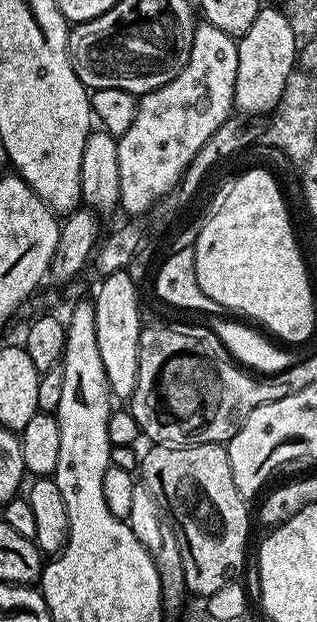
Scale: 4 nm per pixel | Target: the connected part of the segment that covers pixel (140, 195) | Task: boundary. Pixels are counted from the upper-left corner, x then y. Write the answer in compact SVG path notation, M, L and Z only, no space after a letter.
M206 21L196 22L193 49L189 53L185 69L181 69L181 73L173 77L173 81L153 89L148 95L138 96L133 125L129 125L129 129L125 129L125 133L118 136L117 145L117 166L121 172L119 207L127 210L131 217L143 215L147 210L148 214L156 204L175 191L186 167L197 156L198 150L233 115L238 48L238 42L232 36L221 33L221 29Z

